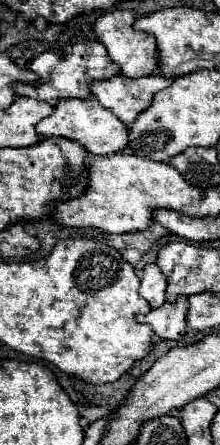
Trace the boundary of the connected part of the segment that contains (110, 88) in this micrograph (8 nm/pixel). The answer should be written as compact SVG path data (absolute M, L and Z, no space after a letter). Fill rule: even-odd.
M116 75L106 81L92 81L90 91L102 103L102 107L112 109L122 123L130 125L134 117L150 103L156 91L162 91L172 85L174 79L162 75L146 75L138 79L128 79Z

